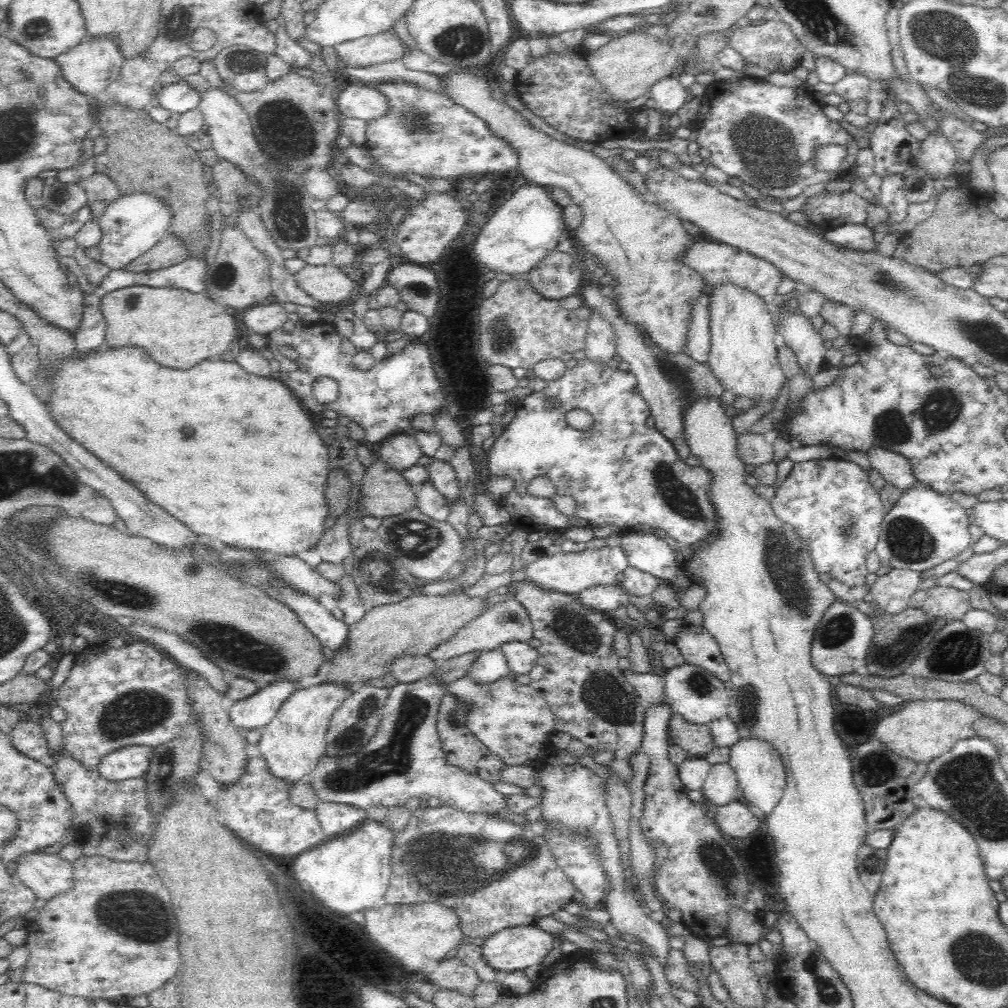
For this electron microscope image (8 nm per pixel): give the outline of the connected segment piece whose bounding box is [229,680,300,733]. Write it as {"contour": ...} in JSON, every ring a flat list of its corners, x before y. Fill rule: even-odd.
{"contour":[[280,680,261,688,246,700,234,702,229,711,230,723,242,733,264,728,276,717,286,698,299,687,298,683,291,684]]}

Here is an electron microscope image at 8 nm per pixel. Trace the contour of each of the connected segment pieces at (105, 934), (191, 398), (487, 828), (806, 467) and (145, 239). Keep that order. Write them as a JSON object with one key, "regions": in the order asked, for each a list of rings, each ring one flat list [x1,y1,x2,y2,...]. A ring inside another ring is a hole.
{"regions":[[[83,854,72,863,72,879,74,879,72,888,68,888,66,892,56,894,50,900,46,900,43,906,39,908,38,916,25,923,27,933,25,947,29,954,26,963,22,966,24,967,21,972,22,982,32,982,71,997,82,997,90,1000,104,999,114,1002,118,996,127,999,132,999,134,996,148,996,154,990,158,990,160,986,164,986,170,978,176,976,178,966,180,966,178,924,176,924,174,912,170,906,170,894,168,894,166,886,162,884,162,879,149,861,124,862,98,855,86,856]],[[101,345,92,352,75,354,72,352,62,362,54,362,48,366,38,364,34,370,34,379,48,379,48,412,52,420,70,437,80,443,85,450,96,456,108,467,114,468,126,482,134,484,140,493,148,501,156,503,172,517,182,521,190,531,200,538,210,542,229,545,238,549,261,550,269,554,297,555,300,550,308,546,315,546,320,536,325,532,322,527,326,520,326,501,324,501,324,488,326,488,326,476,328,470,328,452,326,445,316,433,314,423,306,416,304,407,292,394,292,391,280,381,278,377,263,377,253,375,242,370,242,367,234,360,232,362,208,359,206,362,198,362,190,370,170,370,164,366,158,366,143,348,138,346,120,346,110,348]],[[442,804,438,807,427,807,424,809,418,807,411,811,411,816,408,822,406,822,406,826,400,832,395,833,391,862,392,872,390,874,390,882,384,894,388,904,416,904,416,902,434,901,442,903,458,913,463,936,470,938,482,938,486,940,493,934,504,929,510,929,516,926,537,925,540,918,550,916,554,912,563,909,566,904,572,901,572,896,576,892,574,885,570,883,570,879,562,873,562,870,554,862,554,857,552,857,552,853,550,853,550,849,548,849,546,840,542,835,533,833,529,827,516,825,506,817,463,813,454,807,444,806]],[[830,458,796,462,785,480,775,490,770,507,774,515,782,523,792,527,798,539,808,547,808,555,814,563,816,573,830,574,831,580,837,580,850,589,865,584,869,574,866,559,877,545,885,506,881,503,877,490,868,482,864,468,856,463]],[[152,194,121,195,95,219,101,231,101,262,110,270,120,270,146,254,172,231,173,210,166,201]]]}

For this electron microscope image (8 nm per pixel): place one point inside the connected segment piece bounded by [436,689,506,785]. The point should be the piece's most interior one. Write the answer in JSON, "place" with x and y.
{"place":[461,748]}

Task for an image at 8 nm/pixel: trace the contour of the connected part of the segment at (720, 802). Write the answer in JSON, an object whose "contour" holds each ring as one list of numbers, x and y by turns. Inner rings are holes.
{"contour":[[730,763,711,764,703,786,704,796,716,806,726,806,726,804,738,800,738,793,736,772]]}

